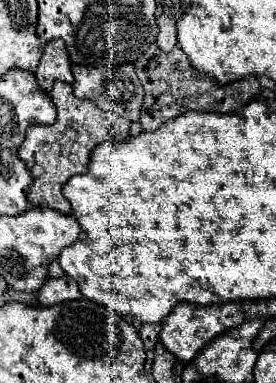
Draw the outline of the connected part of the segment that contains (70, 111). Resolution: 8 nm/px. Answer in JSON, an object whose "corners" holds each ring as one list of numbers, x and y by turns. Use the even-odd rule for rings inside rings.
{"corners":[[56,82,50,92,58,116,54,124,36,124,26,130,26,138,18,148,18,156,26,162,34,182,28,192,28,200,34,206,48,206,62,214,70,214,70,202,62,196,62,186,74,174,84,174,90,152,96,144,106,140,120,140,128,136,130,122,110,114,108,110,100,110,92,102,74,96,72,84]]}

